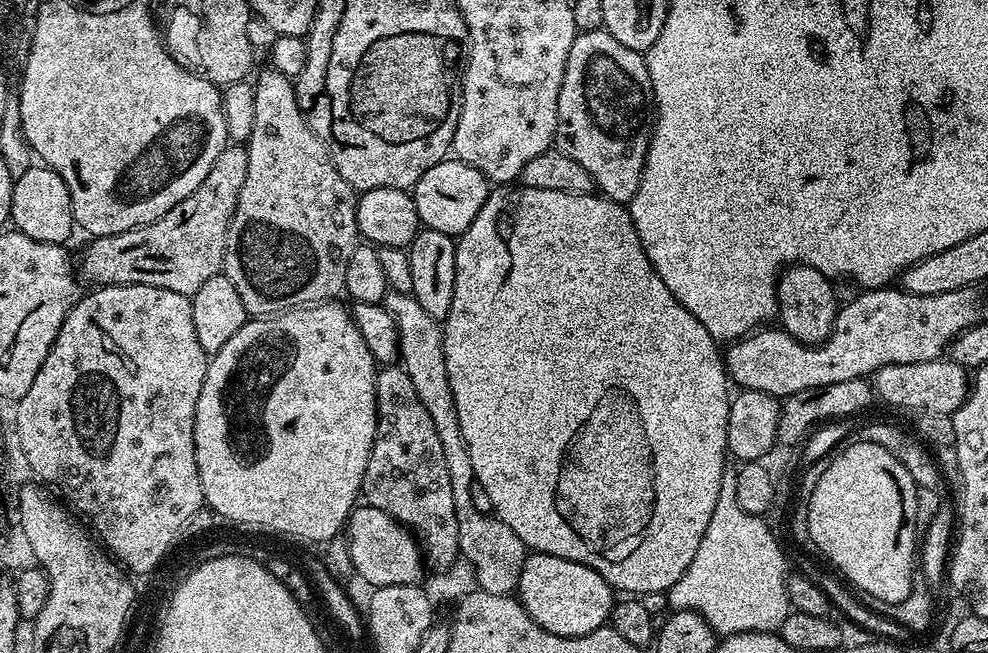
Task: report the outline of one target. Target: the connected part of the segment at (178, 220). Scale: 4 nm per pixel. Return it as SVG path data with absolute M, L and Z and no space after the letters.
M229 143L218 154L214 166L210 166L210 174L202 178L202 186L198 186L190 198L182 198L174 210L146 226L126 230L117 236L89 239L80 260L78 256L79 275L85 281L88 279L92 286L145 284L191 298L198 286L221 275L228 227L238 206L242 182L246 182L247 165L247 147Z

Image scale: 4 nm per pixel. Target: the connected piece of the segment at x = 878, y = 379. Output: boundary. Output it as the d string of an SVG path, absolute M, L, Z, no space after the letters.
M950 358L930 362L906 362L894 366L882 366L874 374L874 392L892 408L905 408L915 414L942 414L953 416L962 406L970 391L970 376L960 364Z

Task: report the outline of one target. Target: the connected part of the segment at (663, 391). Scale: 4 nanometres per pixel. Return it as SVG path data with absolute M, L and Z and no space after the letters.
M500 186L489 191L482 210L478 210L478 218L470 222L470 226L456 240L456 277L454 278L454 298L450 302L450 314L443 321L444 353L446 354L446 374L450 378L450 390L454 394L454 406L458 410L458 426L462 426L462 438L466 438L466 446L470 450L470 466L474 466L476 483L490 494L492 512L518 538L522 538L525 549L532 552L554 554L558 558L566 558L570 562L578 562L582 566L590 566L606 578L613 589L624 591L624 594L644 594L640 592L667 593L669 588L686 574L690 562L694 562L694 553L702 542L702 534L706 534L706 526L710 526L710 518L714 514L714 506L718 506L718 494L722 490L722 474L729 459L728 450L728 419L732 396L730 377L724 362L721 345L708 333L706 326L666 290L666 282L658 278L650 258L646 258L646 250L642 250L642 242L638 238L638 230L634 230L632 215L623 204L616 204L603 194L562 194L562 190L534 190L523 186Z

